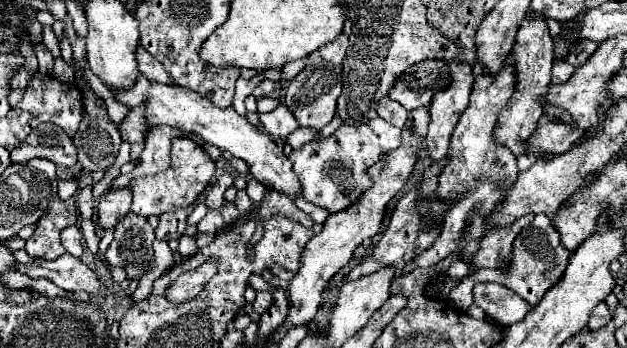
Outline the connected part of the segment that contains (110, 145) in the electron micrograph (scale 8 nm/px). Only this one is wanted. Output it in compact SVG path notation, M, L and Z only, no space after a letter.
M80 85L80 91L86 113L72 141L78 149L78 161L86 171L104 171L114 163L122 137L118 125L106 113L104 101L84 85Z

